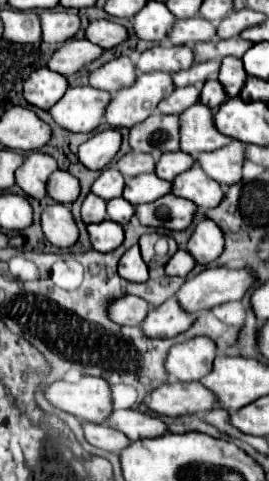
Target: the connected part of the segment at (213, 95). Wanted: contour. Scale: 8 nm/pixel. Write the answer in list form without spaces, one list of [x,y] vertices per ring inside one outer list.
[[[217,80],[205,82],[205,86],[203,86],[203,90],[201,90],[201,96],[199,96],[199,100],[201,100],[205,106],[209,106],[211,110],[217,110],[217,106],[221,106],[221,102],[223,102],[225,98],[227,98],[227,96],[225,96],[225,92],[221,90],[221,86],[219,86]]]

